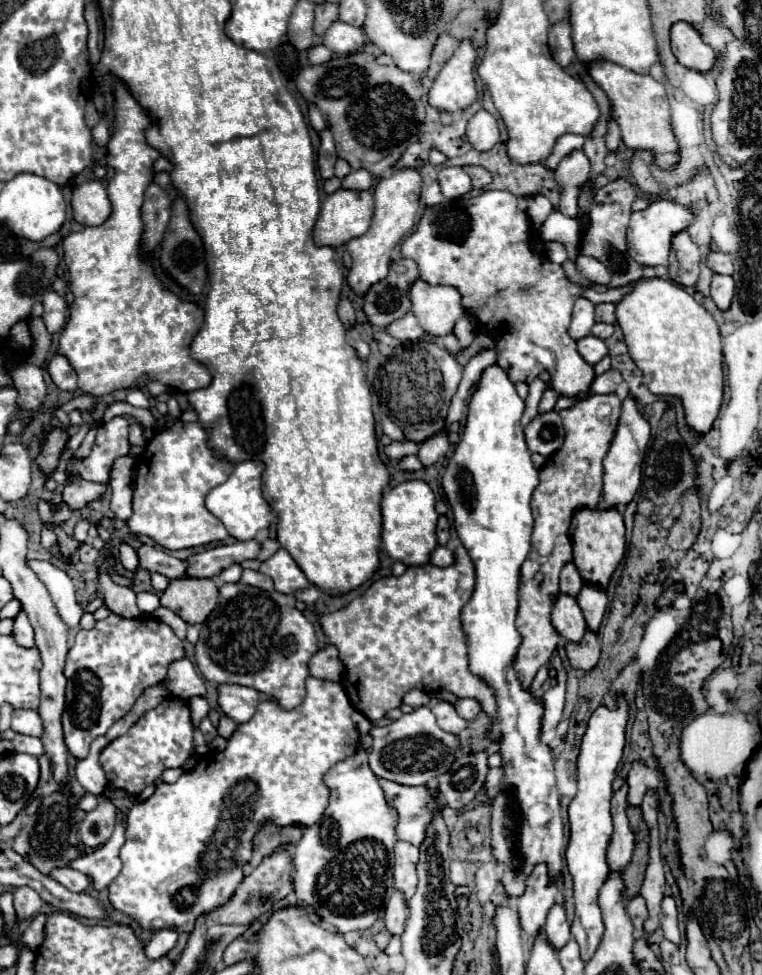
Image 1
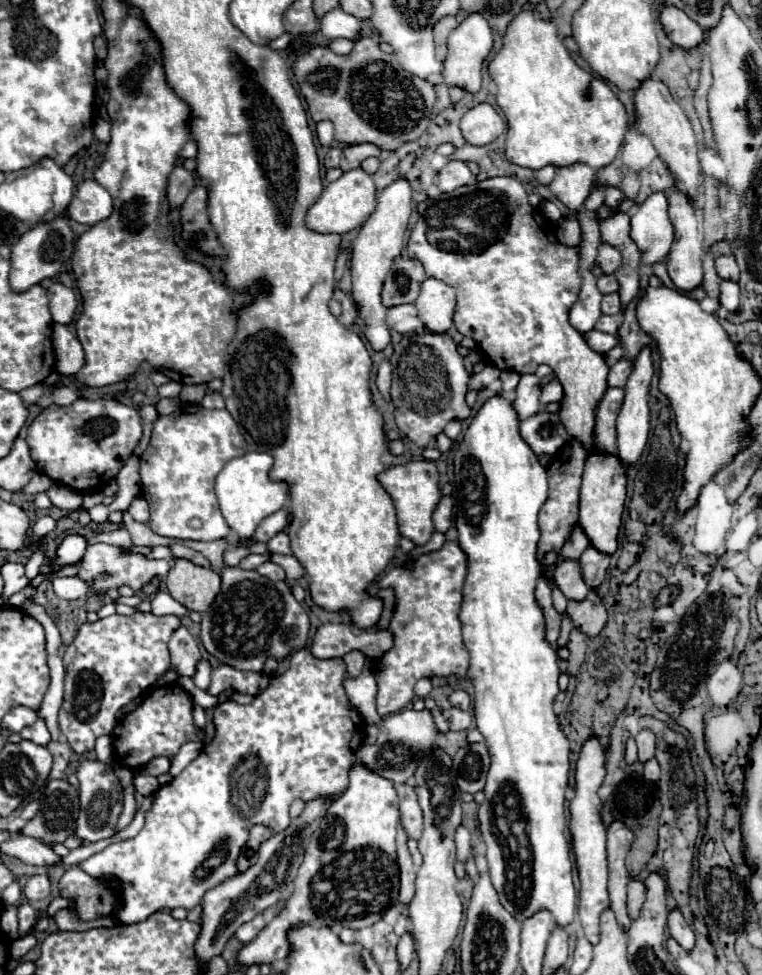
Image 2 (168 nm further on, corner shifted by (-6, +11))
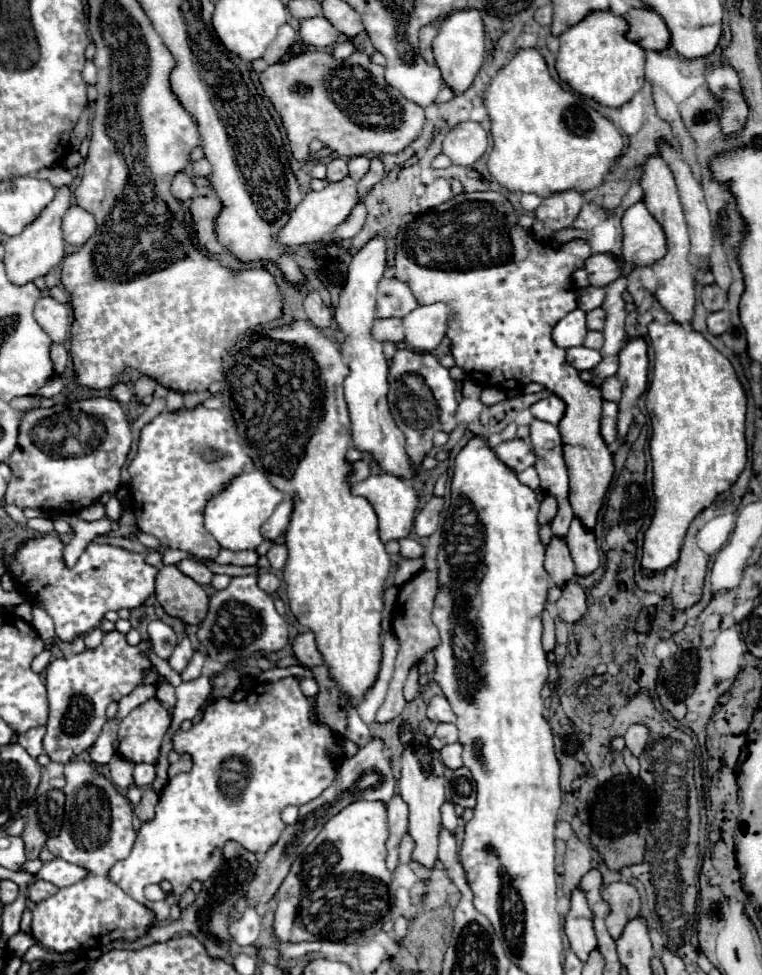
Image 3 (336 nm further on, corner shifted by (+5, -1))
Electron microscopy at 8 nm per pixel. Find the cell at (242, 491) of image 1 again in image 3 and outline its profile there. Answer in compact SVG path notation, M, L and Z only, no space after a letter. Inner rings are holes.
M253 470L253 472L247 472L247 474L239 474L219 494L215 494L207 502L207 506L205 506L205 530L221 544L221 548L227 548L227 550L255 550L263 542L263 536L259 532L261 524L273 514L273 510L277 508L277 504L283 498L285 498L283 492L273 488L263 472Z

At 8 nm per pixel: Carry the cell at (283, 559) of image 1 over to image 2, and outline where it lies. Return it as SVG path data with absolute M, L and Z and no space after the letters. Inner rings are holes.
M250 554L250 556L246 556L246 558L242 558L240 560L240 564L238 564L238 568L250 568L250 570L254 570L254 568L258 568L262 562L266 562L268 560L268 556L264 554L264 556L260 556L260 554Z

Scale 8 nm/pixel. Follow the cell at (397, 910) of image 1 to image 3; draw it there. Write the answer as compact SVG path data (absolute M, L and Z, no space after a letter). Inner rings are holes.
M393 796L393 800L387 804L389 810L389 840L387 840L387 868L395 872L397 868L397 852L401 836L407 832L407 804Z

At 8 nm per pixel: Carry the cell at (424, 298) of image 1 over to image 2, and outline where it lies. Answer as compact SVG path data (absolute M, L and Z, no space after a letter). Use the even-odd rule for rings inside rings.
M428 278L422 282L422 292L414 302L418 318L430 332L448 332L452 328L452 316L456 308L456 290L442 280Z

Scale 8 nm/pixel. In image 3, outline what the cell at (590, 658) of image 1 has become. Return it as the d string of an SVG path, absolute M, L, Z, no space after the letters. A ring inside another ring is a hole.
M567 584L563 588L563 596L557 600L557 614L559 618L573 626L577 624L585 612L587 612L587 600L585 600L585 590L579 584Z

